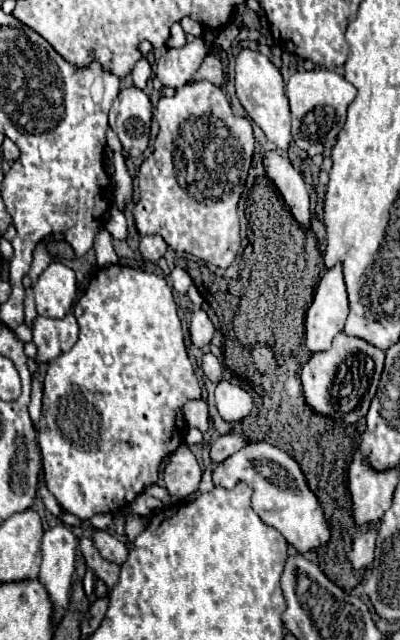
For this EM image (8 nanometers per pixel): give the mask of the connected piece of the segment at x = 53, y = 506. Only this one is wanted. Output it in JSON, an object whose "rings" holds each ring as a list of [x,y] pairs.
{"rings":[[[41,487],[41,497],[43,497],[43,503],[45,503],[45,507],[47,507],[47,511],[49,511],[49,513],[53,513],[55,517],[63,515],[61,505],[57,505],[57,499],[55,499],[55,497],[45,489],[45,487]]]}

